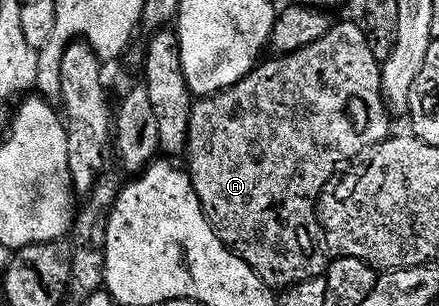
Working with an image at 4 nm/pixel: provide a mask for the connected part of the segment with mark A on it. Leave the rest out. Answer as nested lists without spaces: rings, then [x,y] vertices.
[[[336,20],[331,23],[329,30],[324,35],[318,36],[318,40],[314,40],[314,44],[306,44],[306,48],[298,48],[289,54],[265,57],[263,61],[253,66],[245,78],[238,80],[234,85],[228,86],[216,94],[205,94],[197,97],[193,101],[186,147],[188,178],[192,182],[194,192],[202,204],[204,215],[207,216],[208,223],[212,225],[214,233],[268,286],[287,288],[311,278],[319,278],[328,269],[330,254],[322,241],[322,227],[320,219],[316,216],[316,204],[319,202],[320,193],[325,186],[333,181],[334,175],[337,173],[336,166],[341,165],[340,167],[343,167],[345,164],[359,159],[362,150],[380,142],[383,138],[389,137],[388,118],[390,119],[390,111],[381,94],[380,70],[381,59],[376,58],[374,52],[370,52],[363,25],[359,21],[338,22]]]

